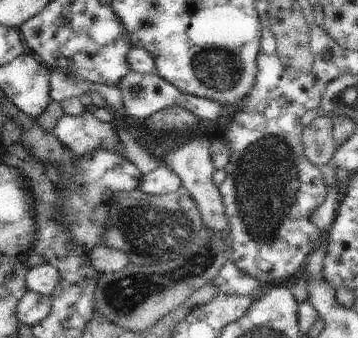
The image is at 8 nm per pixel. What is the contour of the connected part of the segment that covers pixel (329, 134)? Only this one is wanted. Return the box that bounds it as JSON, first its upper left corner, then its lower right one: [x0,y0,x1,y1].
[303,116,337,169]

